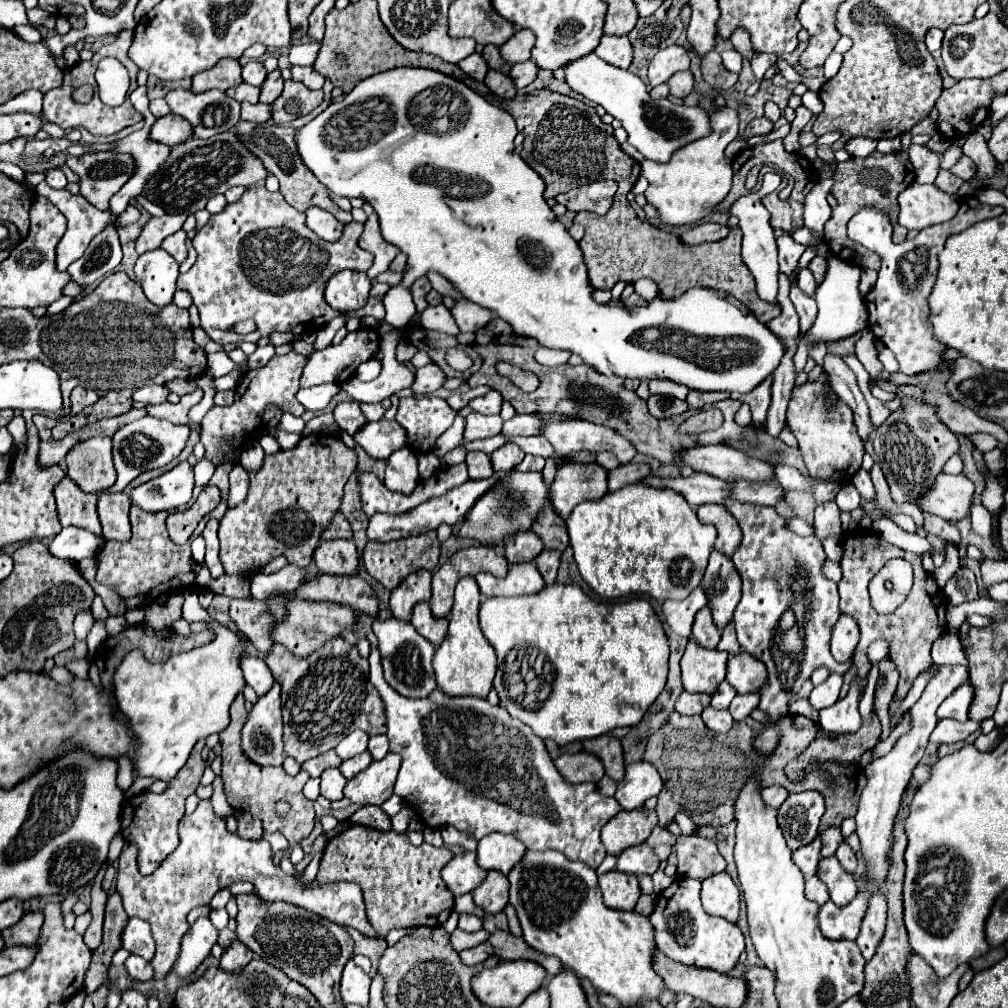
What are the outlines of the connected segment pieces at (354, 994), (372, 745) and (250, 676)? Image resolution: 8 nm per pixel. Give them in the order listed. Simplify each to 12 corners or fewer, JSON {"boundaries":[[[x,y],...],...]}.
{"boundaries":[[[350,959],[342,1001],[368,1007],[370,977]],[[386,735],[370,737],[366,751],[374,759],[388,753]],[[244,655],[240,669],[256,695],[268,693],[274,677],[262,659]]]}

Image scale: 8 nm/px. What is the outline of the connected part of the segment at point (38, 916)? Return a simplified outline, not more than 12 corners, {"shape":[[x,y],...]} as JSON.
{"shape":[[26,913],[2,931],[6,945],[34,945],[42,913]]}

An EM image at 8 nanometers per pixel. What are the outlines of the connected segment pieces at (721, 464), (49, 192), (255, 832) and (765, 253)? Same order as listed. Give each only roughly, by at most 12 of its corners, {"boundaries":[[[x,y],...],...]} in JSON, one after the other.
{"boundaries":[[[696,445],[680,465],[718,479],[768,481],[770,463],[726,445]],[[46,181],[38,195],[68,219],[56,247],[56,267],[66,271],[110,223],[110,211],[82,195],[56,191]],[[234,811],[238,835],[262,839],[262,823],[248,813]],[[778,173],[732,205],[740,219],[742,261],[760,299],[778,293],[778,249],[760,197],[776,191]]]}

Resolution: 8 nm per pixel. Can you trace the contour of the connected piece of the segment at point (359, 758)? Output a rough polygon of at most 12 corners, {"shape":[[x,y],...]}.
{"shape":[[368,753],[342,761],[338,767],[346,779],[352,779],[372,763]]}

